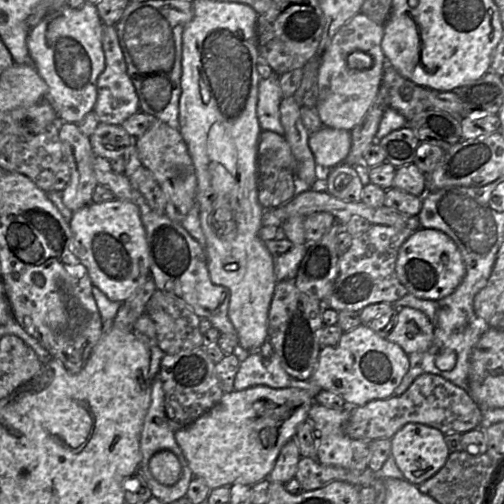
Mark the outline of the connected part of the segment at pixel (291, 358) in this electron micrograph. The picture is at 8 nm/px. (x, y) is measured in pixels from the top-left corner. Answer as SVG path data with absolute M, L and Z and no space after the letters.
M295 279L277 282L268 312L268 339L280 357L283 369L296 380L308 380L316 369L319 353L318 331L324 326L324 304L317 297L301 292Z

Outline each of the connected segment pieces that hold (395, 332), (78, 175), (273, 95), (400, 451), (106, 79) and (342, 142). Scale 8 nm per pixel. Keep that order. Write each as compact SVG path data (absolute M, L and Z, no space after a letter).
M402 307L397 310L397 322L386 339L397 343L408 355L426 351L433 341L433 321L415 308Z
M64 122L59 129L64 160L71 170L68 185L61 191L65 206L72 212L92 202L92 196L98 185L93 160L95 153L89 137L78 128L77 123Z
M273 73L260 81L256 112L262 131L269 130L284 136L280 116L280 102L283 98L279 80L280 76Z
M408 423L398 430L390 439L391 456L404 479L419 486L434 476L446 463L450 454L445 442L445 435L436 428L420 424Z
M103 24L102 46L105 55L105 69L97 79L97 100L93 111L100 122L121 125L127 118L140 111L140 104L133 82L127 72L127 64L115 26Z
M323 126L319 131L310 133L309 146L316 163L323 169L332 169L342 164L351 148L350 131Z

